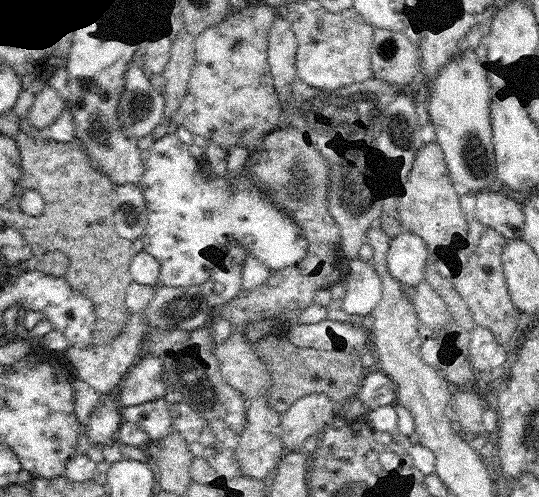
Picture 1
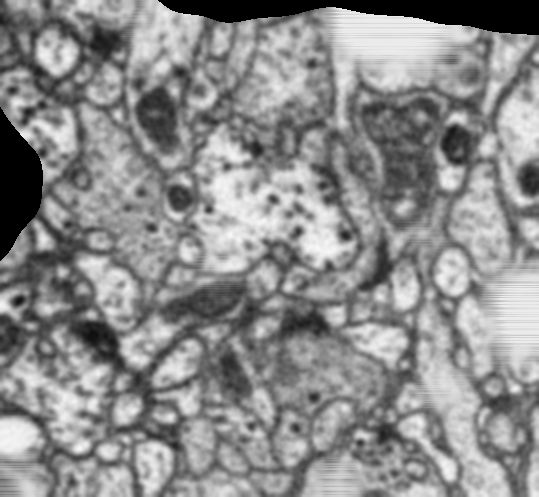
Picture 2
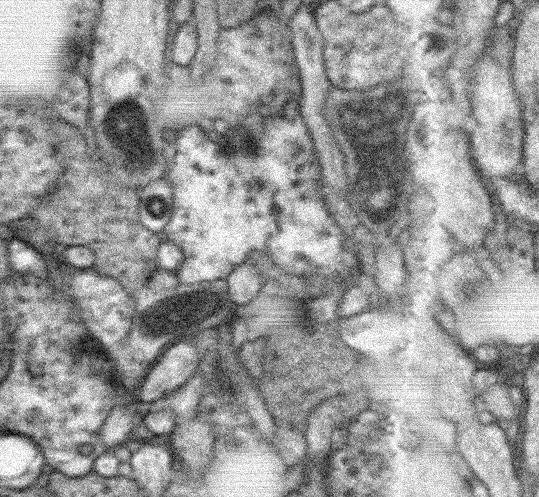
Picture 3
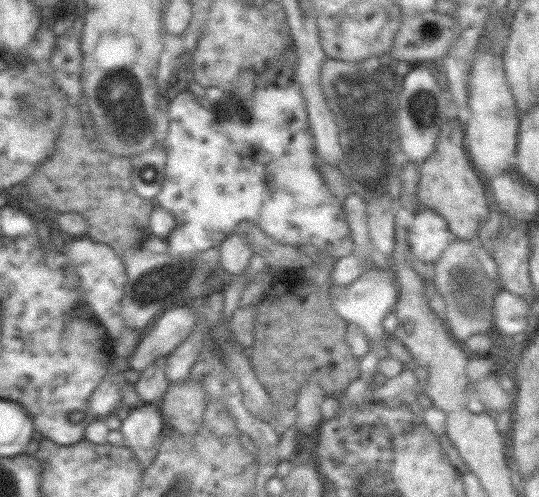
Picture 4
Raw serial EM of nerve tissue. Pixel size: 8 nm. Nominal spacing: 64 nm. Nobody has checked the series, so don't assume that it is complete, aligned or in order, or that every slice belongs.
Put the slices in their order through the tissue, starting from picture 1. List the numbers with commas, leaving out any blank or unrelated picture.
1, 2, 3, 4

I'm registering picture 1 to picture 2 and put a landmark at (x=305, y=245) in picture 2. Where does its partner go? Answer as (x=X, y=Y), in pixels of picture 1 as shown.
(x=259, y=249)

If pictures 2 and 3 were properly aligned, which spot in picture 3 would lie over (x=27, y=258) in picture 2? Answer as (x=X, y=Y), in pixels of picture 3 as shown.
(x=10, y=279)

